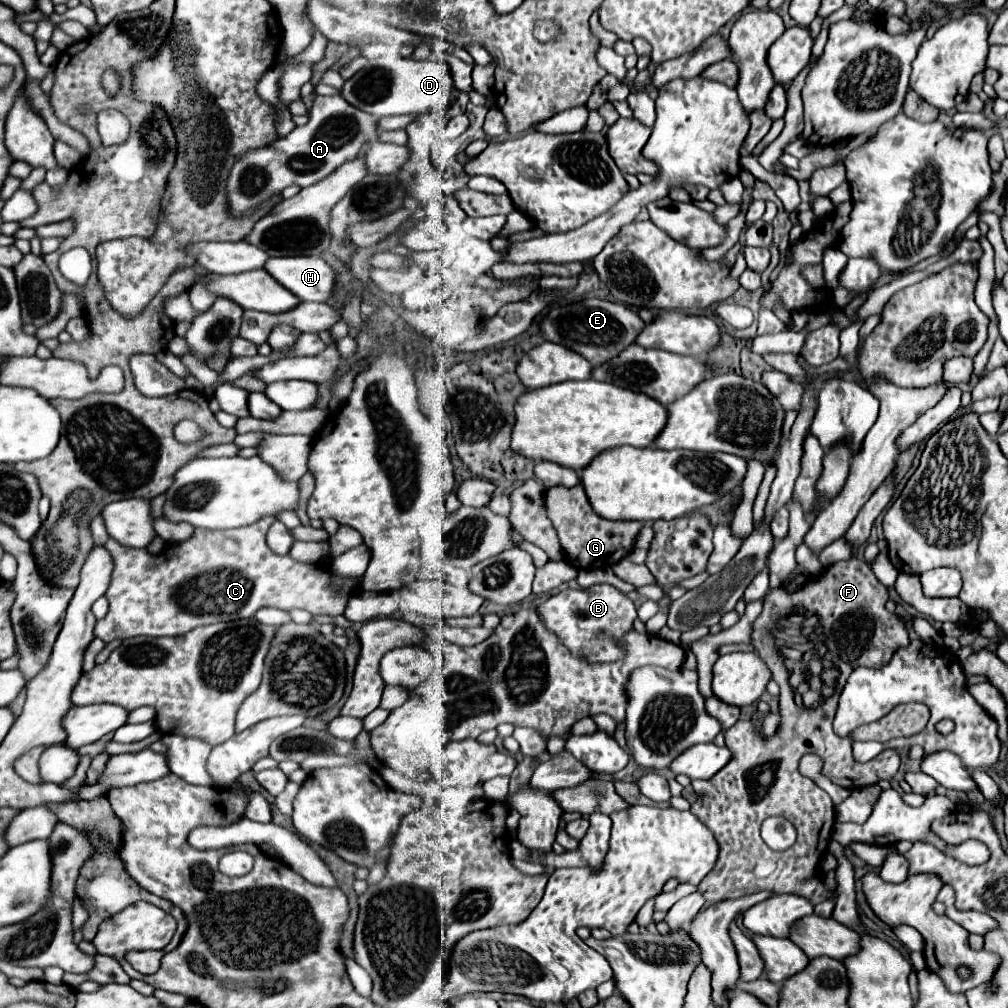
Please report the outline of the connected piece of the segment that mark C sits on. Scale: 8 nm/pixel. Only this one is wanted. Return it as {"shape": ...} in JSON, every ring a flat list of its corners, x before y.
{"shape":[[265,516,251,526,233,530,195,528,195,534,189,540,169,544,159,554,151,554,147,548,129,548,109,538,105,546,115,560,111,586,105,594,105,598,109,600,109,612,105,618,97,620,95,638,101,638,105,644,109,644,113,640,125,640,133,636,181,636,197,626,251,618,259,608,265,606,279,610,301,608,311,614,327,616,343,614,351,594,335,590,331,586,331,574,327,568,323,568,321,564,301,564,291,556,279,556,271,552,265,542,265,532,273,522,273,516]]}

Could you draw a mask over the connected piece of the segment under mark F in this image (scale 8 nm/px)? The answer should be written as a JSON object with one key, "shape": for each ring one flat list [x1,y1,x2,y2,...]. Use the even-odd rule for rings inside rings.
{"shape":[[853,558,847,562,837,562,827,566,819,576,809,576,807,582,799,588,789,592,787,588,779,586,767,592,763,600,763,612,753,622,751,644,765,660,769,670,773,672,773,680,779,684,779,714,781,722,777,734,773,738,765,738,757,734,751,720,739,720,725,732,725,746,731,752,731,760,709,780,691,780,691,786,697,794,697,802,691,804,691,812,715,834,721,846,719,860,715,868,709,872,707,878,699,884,705,900,721,902,729,898,741,898,747,894,755,894,761,890,793,892,805,896,811,904,819,904,823,898,835,898,835,892,829,894,821,880,819,858,827,850,831,842,831,828,835,822,833,803,827,803,827,794,811,780,801,776,799,760,813,752,823,760,821,772,833,782,843,788,855,790,859,786,877,784,879,780,891,780,899,770,901,759,895,750,885,750,871,762,855,762,851,754,851,738,841,737,833,732,833,716,837,708,839,694,849,678,849,674,857,666,877,668,887,664,893,656,895,648,901,648,909,642,909,626,907,622,895,614,887,612,885,602,889,598,889,590,875,578,871,566,863,558],[769,816,783,816,797,828,797,842,787,848,785,852,771,850,759,830,765,818]]}

